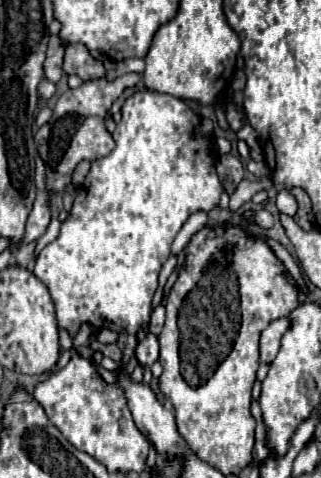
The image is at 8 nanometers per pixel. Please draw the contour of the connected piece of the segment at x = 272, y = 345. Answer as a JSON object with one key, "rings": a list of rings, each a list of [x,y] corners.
{"rings":[[[277,319],[273,321],[263,333],[259,341],[259,353],[261,353],[261,363],[271,363],[279,351],[279,339],[287,331],[289,319]]]}

